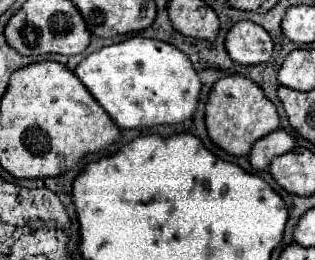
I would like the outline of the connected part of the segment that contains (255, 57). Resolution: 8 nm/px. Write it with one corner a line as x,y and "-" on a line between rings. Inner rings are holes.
238,21
226,35
228,55
242,65
266,63
274,53
272,37
252,21

